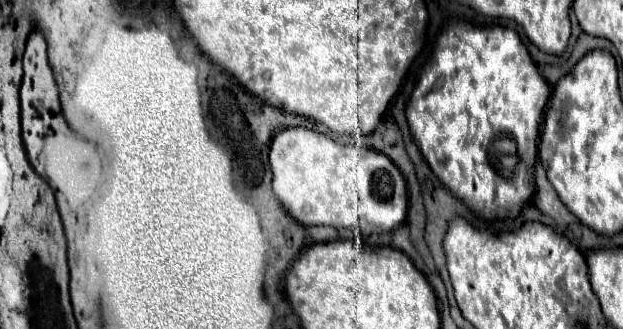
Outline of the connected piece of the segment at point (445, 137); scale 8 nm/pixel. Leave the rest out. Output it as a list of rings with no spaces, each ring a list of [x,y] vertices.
[[[452,21],[436,41],[432,61],[424,67],[406,107],[406,117],[430,169],[454,197],[486,221],[516,219],[536,189],[536,139],[548,99],[550,85],[538,73],[516,31],[504,27],[480,29],[464,21]]]

